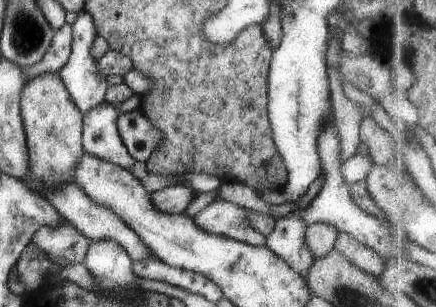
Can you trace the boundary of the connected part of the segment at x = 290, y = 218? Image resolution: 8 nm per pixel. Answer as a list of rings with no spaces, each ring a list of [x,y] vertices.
[[[298,208],[290,214],[275,219],[272,232],[266,236],[265,246],[304,278],[313,262],[313,257],[306,248],[304,240],[308,225],[302,222],[302,210],[304,208]]]

